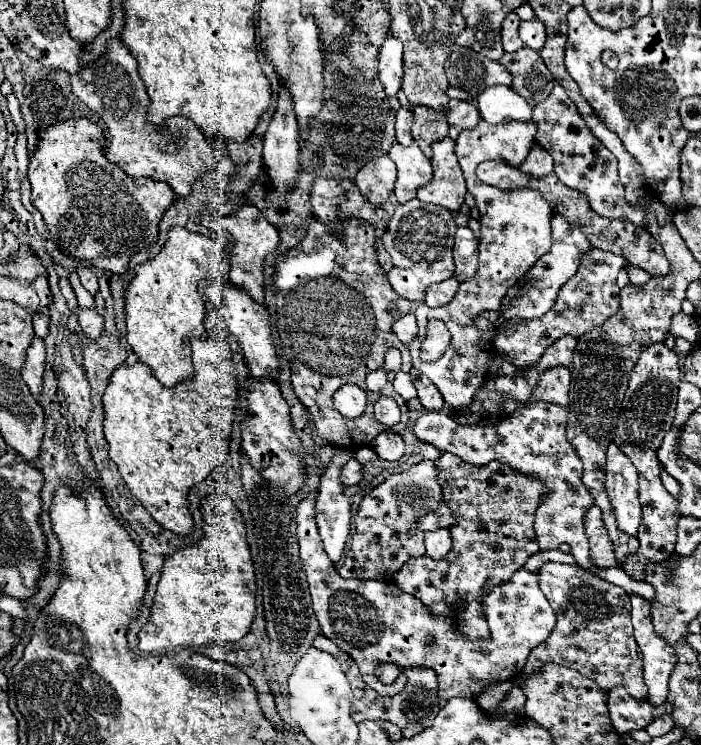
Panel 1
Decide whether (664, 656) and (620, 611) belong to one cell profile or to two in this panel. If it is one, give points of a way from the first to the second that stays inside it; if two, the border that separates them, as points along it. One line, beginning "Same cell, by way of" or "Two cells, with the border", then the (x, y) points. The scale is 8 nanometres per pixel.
Two cells, with the border (630, 596), (634, 638), (639, 646), (640, 654), (642, 654), (644, 665), (643, 677), (648, 687), (646, 699)

